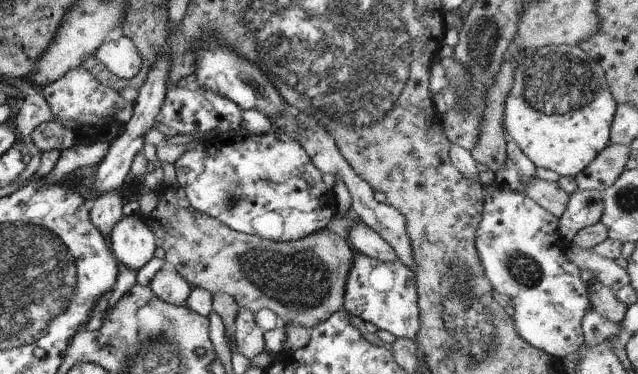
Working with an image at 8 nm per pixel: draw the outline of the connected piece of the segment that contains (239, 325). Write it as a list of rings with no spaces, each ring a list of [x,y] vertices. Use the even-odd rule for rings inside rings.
[[[238,308],[232,331],[235,351],[246,357],[254,358],[263,352],[263,330],[253,321],[254,312],[245,308]]]

